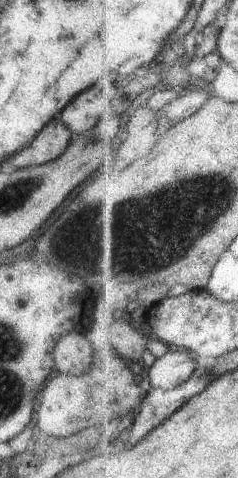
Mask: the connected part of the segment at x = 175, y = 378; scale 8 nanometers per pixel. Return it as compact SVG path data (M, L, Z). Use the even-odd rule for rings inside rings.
M169 351L148 371L153 389L166 391L176 389L186 383L199 366L196 356L186 351Z

